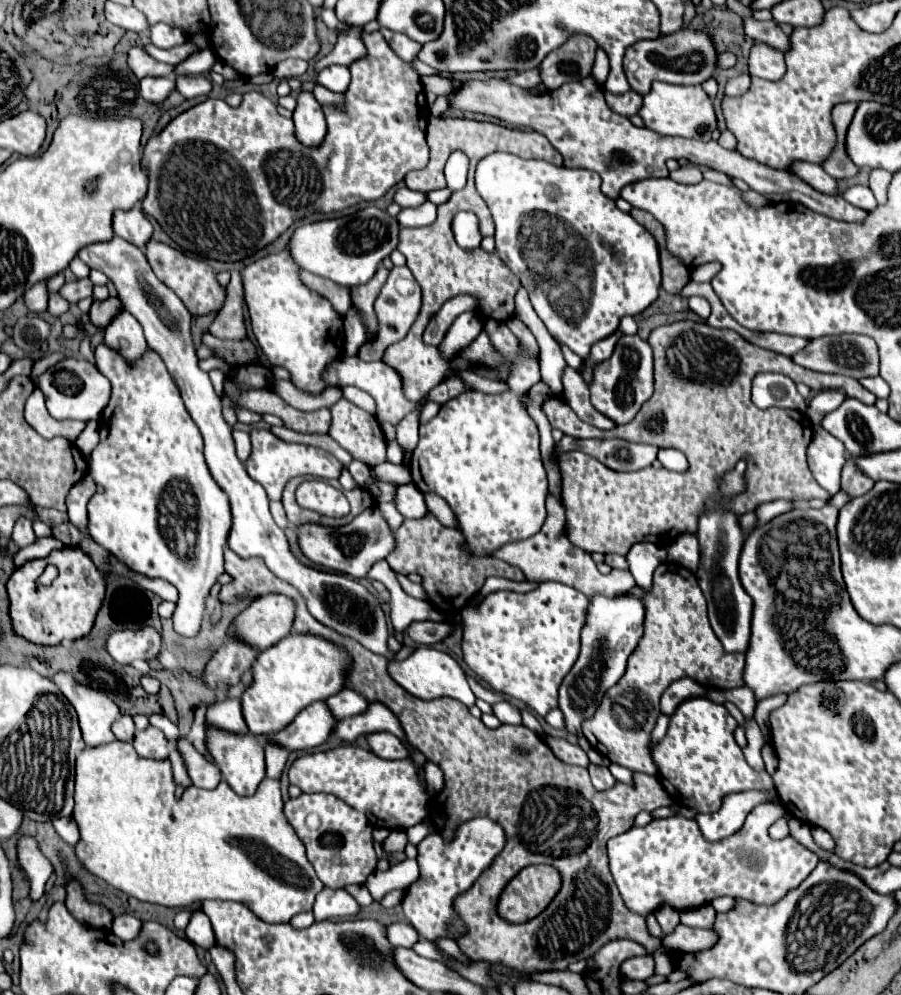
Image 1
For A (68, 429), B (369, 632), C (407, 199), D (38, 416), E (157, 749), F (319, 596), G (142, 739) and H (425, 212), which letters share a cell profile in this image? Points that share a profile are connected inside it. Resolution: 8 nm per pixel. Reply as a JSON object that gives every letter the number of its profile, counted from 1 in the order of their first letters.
{"A":1,"B":2,"C":3,"D":1,"E":4,"F":2,"G":4,"H":5}

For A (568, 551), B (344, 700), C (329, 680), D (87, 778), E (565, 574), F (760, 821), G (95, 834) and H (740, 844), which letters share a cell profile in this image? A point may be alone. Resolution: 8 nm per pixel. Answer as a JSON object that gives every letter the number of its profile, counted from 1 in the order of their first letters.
{"A":1,"B":2,"C":3,"D":4,"E":1,"F":5,"G":4,"H":5}

